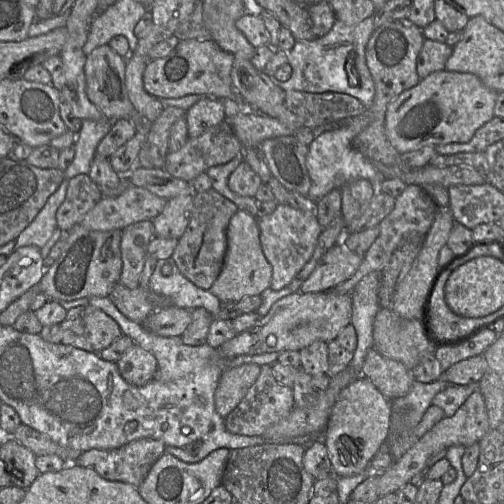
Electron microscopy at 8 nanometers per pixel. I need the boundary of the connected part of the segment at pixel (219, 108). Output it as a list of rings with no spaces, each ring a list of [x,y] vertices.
[[[203,97],[186,112],[189,138],[196,138],[226,120],[222,100]]]

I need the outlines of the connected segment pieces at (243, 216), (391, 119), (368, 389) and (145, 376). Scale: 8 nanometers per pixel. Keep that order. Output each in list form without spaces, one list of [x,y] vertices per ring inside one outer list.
[[[238,210],[227,229],[228,248],[221,273],[209,289],[220,301],[237,302],[247,296],[260,295],[270,288],[272,266],[266,259],[261,244],[257,217]]]
[[[446,69],[433,72],[421,79],[416,86],[404,91],[389,103],[385,116],[387,137],[401,154],[428,145],[438,146],[449,143],[467,143],[473,138],[476,130],[495,116],[494,106],[497,96],[497,92],[487,88],[472,73],[451,72]]]
[[[363,376],[355,379],[341,391],[322,436],[335,476],[349,477],[360,474],[368,468],[370,461],[389,435],[391,401]]]
[[[139,345],[128,348],[116,362],[123,379],[133,386],[144,386],[153,380],[158,364],[156,357]]]

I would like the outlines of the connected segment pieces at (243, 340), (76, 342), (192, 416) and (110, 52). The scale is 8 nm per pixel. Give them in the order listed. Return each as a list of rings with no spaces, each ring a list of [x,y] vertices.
[[[333,291],[316,293],[293,292],[275,302],[269,312],[262,316],[252,327],[238,333],[235,337],[223,343],[217,350],[225,357],[240,355],[257,355],[269,352],[300,351],[314,341],[330,342],[338,336],[339,332],[351,324],[352,297],[349,294],[337,294]]]
[[[90,305],[69,309],[59,326],[61,344],[93,353],[99,353],[123,335],[110,316]]]
[[[215,400],[205,401],[207,408],[207,416],[199,418],[198,408],[200,406],[190,405],[190,409],[180,413],[181,422],[188,423],[190,435],[195,434],[198,441],[198,452],[190,454],[183,448],[165,445],[165,452],[175,456],[179,460],[186,463],[196,463],[203,460],[212,451],[219,448],[227,448],[229,450],[245,448],[253,445],[266,443],[262,436],[245,436],[233,434],[225,428],[224,418],[221,417],[215,409]]]
[[[108,44],[95,48],[86,56],[84,72],[87,97],[104,118],[112,122],[118,119],[130,121],[141,119],[127,93],[125,69],[126,59],[117,54]]]

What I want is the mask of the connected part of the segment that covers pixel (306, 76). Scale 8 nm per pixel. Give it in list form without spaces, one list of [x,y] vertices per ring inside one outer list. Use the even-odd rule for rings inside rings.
[[[375,15],[356,26],[348,26],[337,19],[325,36],[312,41],[296,41],[288,52],[292,76],[286,82],[276,82],[277,85],[285,91],[349,94],[360,100],[369,110],[374,103],[375,84],[366,62],[366,45],[374,30]]]

